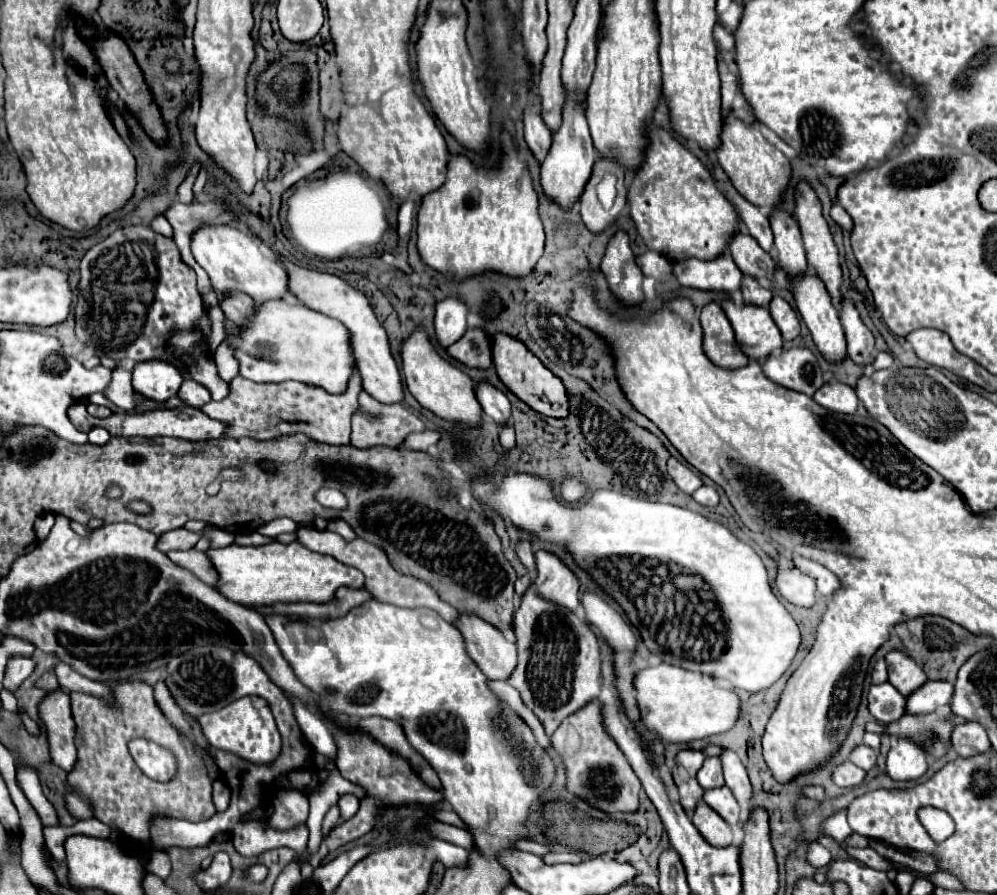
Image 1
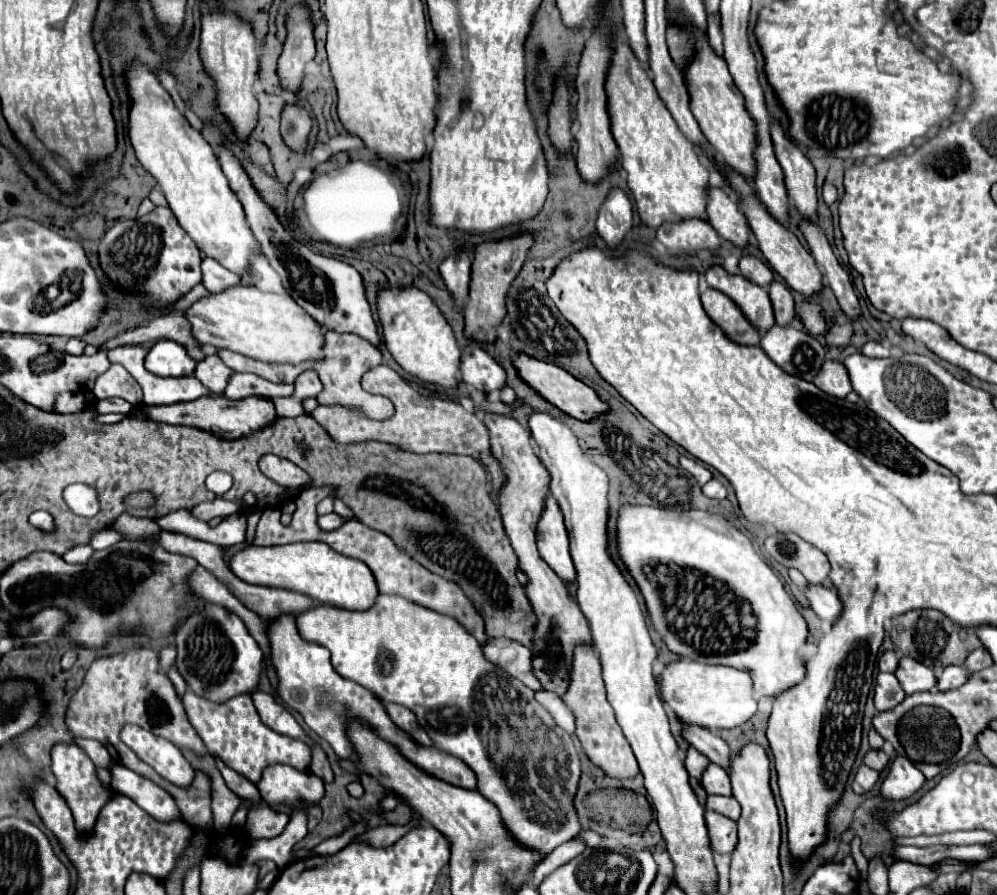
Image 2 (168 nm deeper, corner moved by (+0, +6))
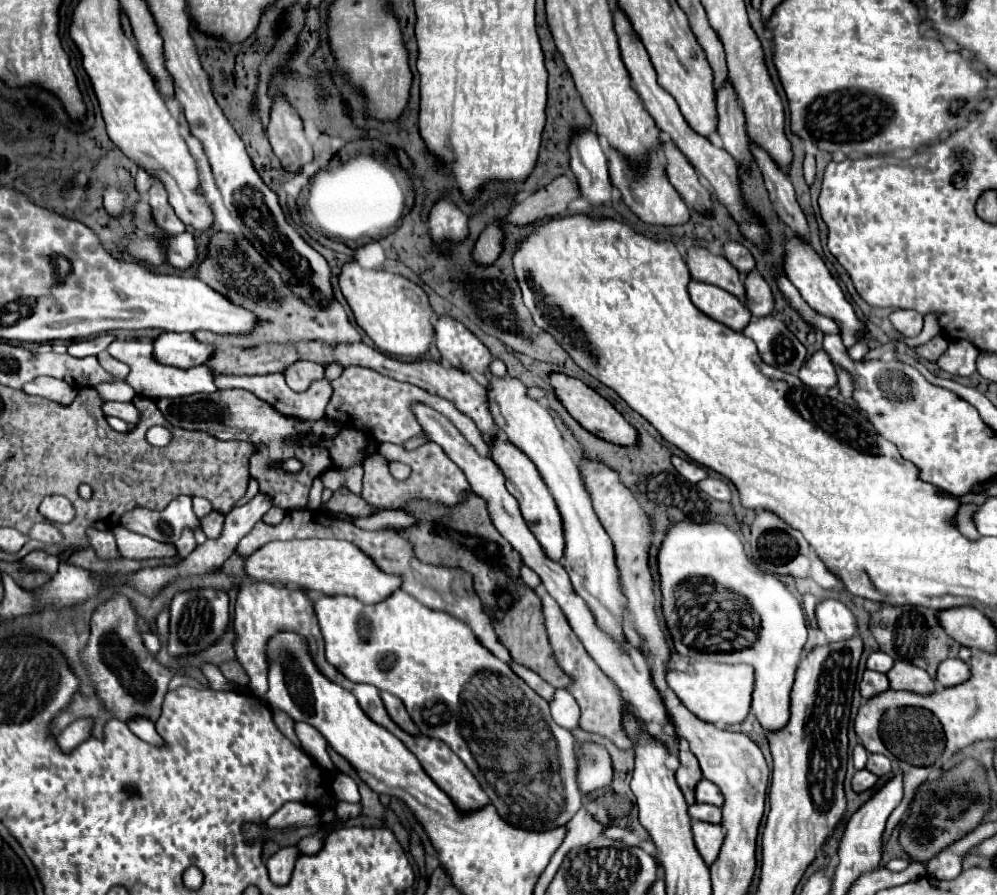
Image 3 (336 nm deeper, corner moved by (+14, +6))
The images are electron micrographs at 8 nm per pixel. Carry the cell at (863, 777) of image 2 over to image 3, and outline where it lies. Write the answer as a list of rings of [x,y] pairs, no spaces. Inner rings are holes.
[[[859,770],[859,772],[855,772],[855,776],[853,776],[853,790],[855,792],[865,792],[865,790],[869,790],[869,788],[873,788],[875,784],[877,784],[877,776],[875,774],[871,774],[869,770]]]

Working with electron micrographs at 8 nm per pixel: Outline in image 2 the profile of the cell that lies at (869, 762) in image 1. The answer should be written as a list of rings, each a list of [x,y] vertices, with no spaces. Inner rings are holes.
[[[869,750],[863,758],[863,764],[871,766],[877,772],[881,772],[887,766],[887,762],[889,762],[889,756],[883,750]]]

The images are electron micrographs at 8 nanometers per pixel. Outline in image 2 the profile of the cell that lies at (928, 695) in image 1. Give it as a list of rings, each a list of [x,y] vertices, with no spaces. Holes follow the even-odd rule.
[[[947,666],[947,670],[943,670],[943,674],[937,680],[937,690],[955,690],[959,686],[963,686],[963,682],[967,682],[969,672],[963,666]]]

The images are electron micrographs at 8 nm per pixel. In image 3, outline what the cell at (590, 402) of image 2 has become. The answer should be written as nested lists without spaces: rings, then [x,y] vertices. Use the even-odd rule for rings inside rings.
[[[551,374],[551,386],[555,388],[555,394],[559,396],[559,400],[563,402],[563,406],[569,410],[569,414],[589,432],[593,432],[595,436],[607,440],[607,442],[615,442],[619,446],[633,446],[639,440],[637,430],[613,408],[613,404],[609,400],[605,400],[603,396],[599,396],[593,388],[589,388],[587,384],[583,384],[577,378],[569,378],[565,374]]]

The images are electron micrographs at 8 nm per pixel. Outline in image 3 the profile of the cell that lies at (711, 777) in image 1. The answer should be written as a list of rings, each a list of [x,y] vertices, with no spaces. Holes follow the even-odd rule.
[[[701,780],[697,784],[695,796],[697,796],[697,802],[719,806],[719,808],[723,806],[723,794],[721,794],[721,790],[715,784],[709,784],[709,780]]]

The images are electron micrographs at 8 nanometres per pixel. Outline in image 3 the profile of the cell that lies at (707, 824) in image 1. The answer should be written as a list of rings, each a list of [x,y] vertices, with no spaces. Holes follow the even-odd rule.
[[[693,822],[691,830],[693,830],[693,840],[695,840],[695,846],[697,846],[701,858],[705,860],[707,866],[711,866],[723,844],[721,826],[707,824],[707,822]]]

